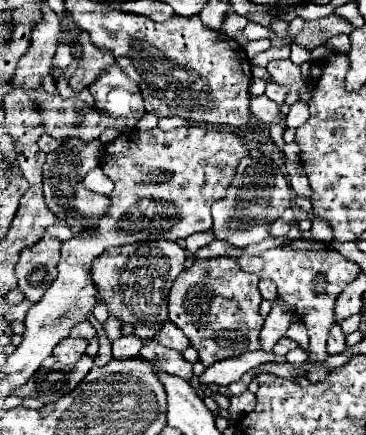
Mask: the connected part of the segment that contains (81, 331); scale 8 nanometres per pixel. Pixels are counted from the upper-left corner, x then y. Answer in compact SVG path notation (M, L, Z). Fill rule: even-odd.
M83 321L83 323L79 323L79 325L75 325L75 327L71 329L71 335L69 335L69 337L85 337L85 339L93 339L95 335L97 335L97 331L93 329L93 325L87 323L87 321Z

